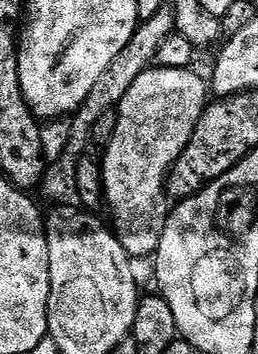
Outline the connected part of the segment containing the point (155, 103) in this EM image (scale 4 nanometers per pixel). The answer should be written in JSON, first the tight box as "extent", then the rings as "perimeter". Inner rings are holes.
{"extent":[101,66,207,258],"perimeter":[[[154,66],[127,90],[123,102],[117,105],[115,138],[107,146],[101,161],[101,177],[105,187],[104,203],[113,215],[112,231],[130,258],[152,257],[171,211],[167,199],[167,181],[173,164],[183,154],[195,126],[205,113],[207,84],[189,68]]]}

